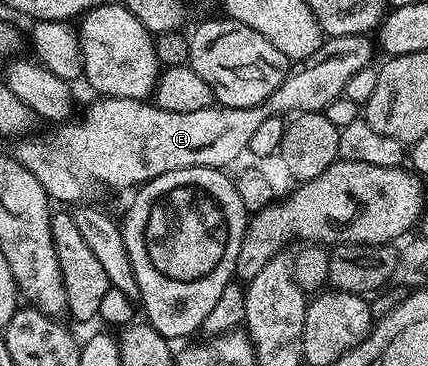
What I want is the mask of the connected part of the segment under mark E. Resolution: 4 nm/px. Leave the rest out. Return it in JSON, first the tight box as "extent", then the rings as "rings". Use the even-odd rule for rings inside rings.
{"extent":[16,34,376,203],"rings":[[[365,34],[356,36],[327,37],[322,47],[312,56],[295,61],[289,67],[284,80],[262,102],[250,108],[228,108],[217,104],[204,108],[200,112],[168,112],[146,100],[137,98],[99,97],[86,110],[82,119],[71,121],[57,127],[55,134],[46,134],[43,138],[31,137],[17,143],[16,157],[36,180],[46,189],[55,203],[74,202],[78,198],[78,182],[104,182],[108,186],[131,186],[137,188],[150,182],[164,172],[193,166],[213,166],[230,168],[241,154],[248,151],[248,140],[256,133],[256,127],[263,120],[279,116],[293,116],[299,112],[322,112],[332,100],[343,97],[348,80],[360,72],[360,68],[371,65],[375,60],[376,46]]]}

